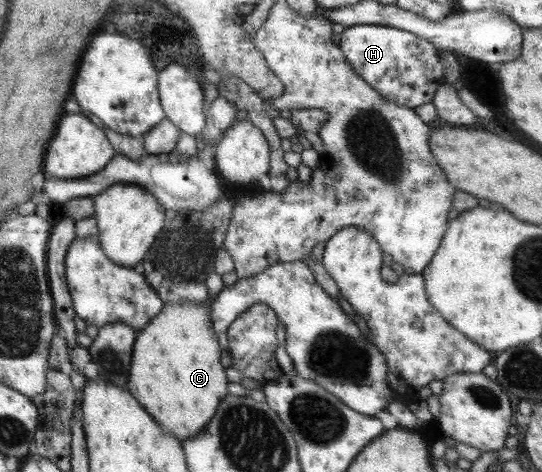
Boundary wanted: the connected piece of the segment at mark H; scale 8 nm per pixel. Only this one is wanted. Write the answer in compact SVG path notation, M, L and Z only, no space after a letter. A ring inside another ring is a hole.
M358 23L340 32L338 45L349 68L386 102L410 109L431 103L439 86L445 83L437 50L416 34L389 26Z

